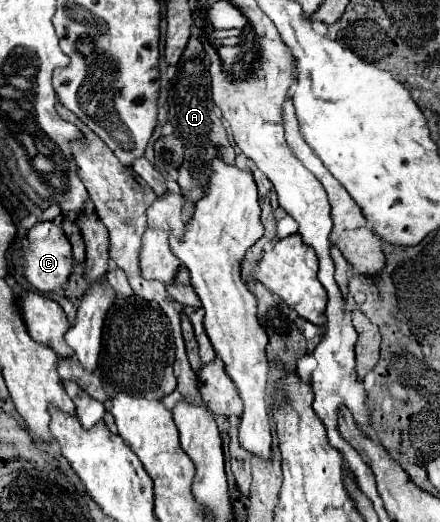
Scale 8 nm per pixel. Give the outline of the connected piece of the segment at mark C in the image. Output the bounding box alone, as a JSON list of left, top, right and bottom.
[22,221,74,293]

